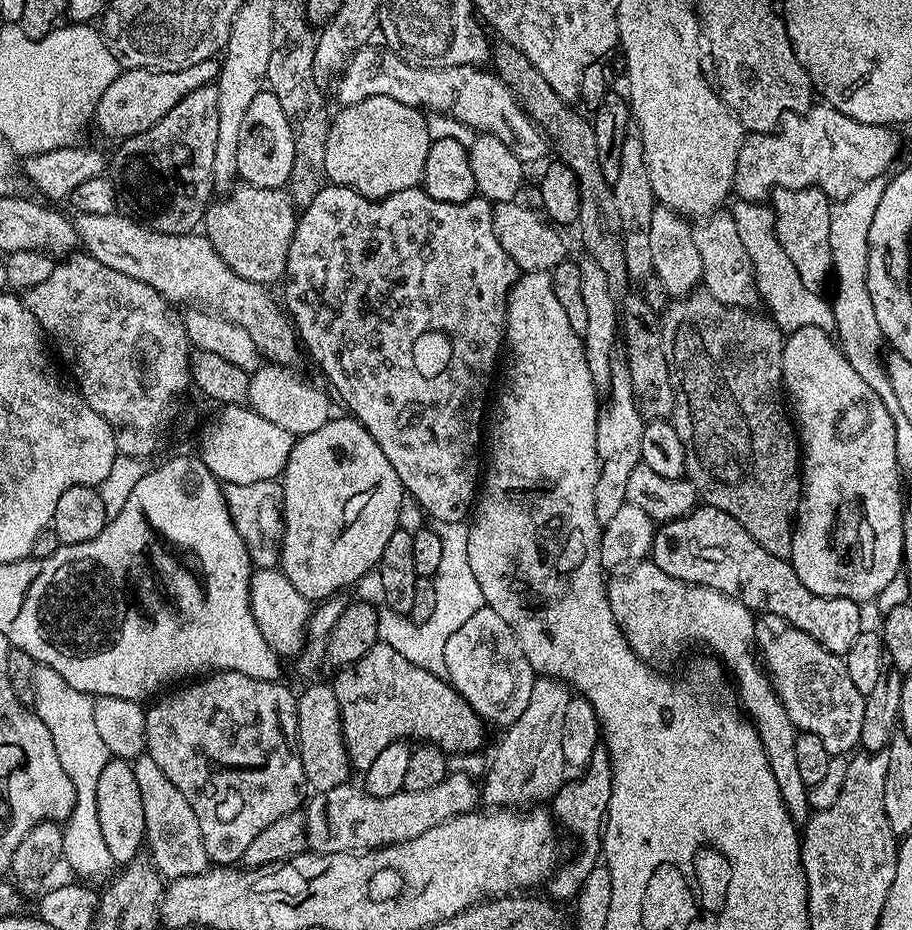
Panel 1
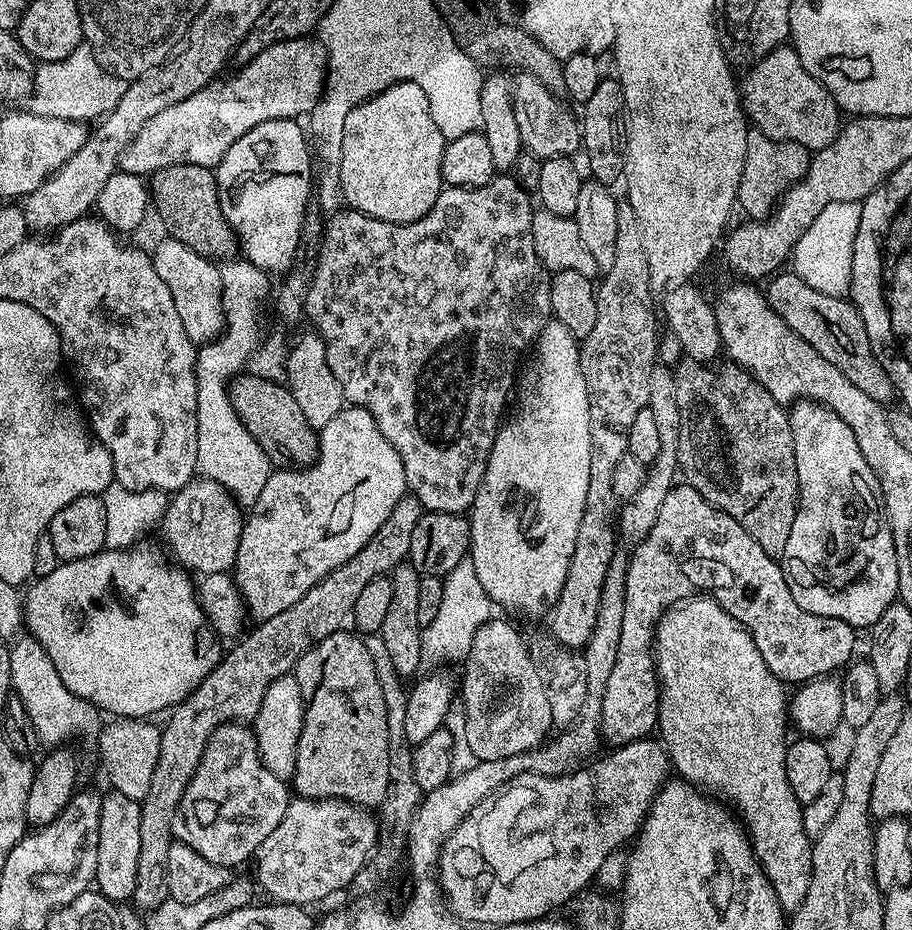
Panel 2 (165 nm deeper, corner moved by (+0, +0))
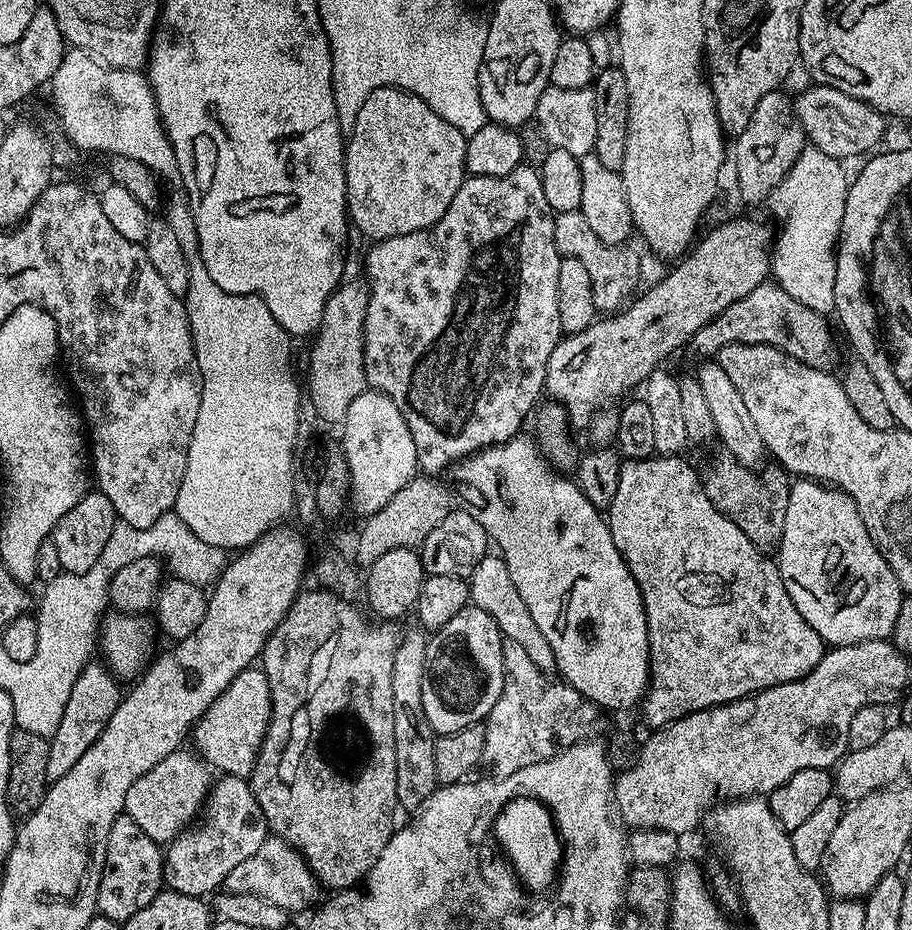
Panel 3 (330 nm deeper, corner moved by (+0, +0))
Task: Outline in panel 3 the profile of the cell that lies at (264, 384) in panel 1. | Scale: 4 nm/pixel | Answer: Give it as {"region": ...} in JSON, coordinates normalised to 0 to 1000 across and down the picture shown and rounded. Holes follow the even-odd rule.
{"region":[[[395,300],[382,301],[370,309],[364,318],[357,325],[355,337],[351,343],[351,351],[341,362],[342,375],[338,378],[338,419],[336,415],[336,426],[340,431],[341,438],[354,449],[355,453],[368,454],[376,453],[379,441],[384,441],[384,432],[393,428],[401,419],[399,408],[399,339],[404,328],[404,309]]]}

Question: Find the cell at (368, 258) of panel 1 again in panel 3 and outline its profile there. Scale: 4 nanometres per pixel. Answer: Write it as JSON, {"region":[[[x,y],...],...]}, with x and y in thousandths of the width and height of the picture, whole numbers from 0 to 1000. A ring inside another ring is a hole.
{"region":[[[571,178],[559,183],[559,187],[554,189],[519,189],[514,188],[510,192],[509,199],[502,204],[502,209],[498,209],[498,213],[493,217],[493,222],[489,226],[489,230],[485,230],[485,234],[480,234],[480,239],[476,239],[476,243],[458,247],[454,252],[441,252],[440,254],[429,254],[422,258],[413,258],[407,263],[408,268],[404,271],[404,299],[401,298],[401,306],[404,309],[404,328],[401,329],[401,338],[399,339],[399,408],[405,418],[413,422],[422,422],[429,430],[434,431],[434,435],[441,441],[441,445],[445,449],[445,458],[450,458],[450,467],[454,471],[454,484],[456,485],[456,497],[459,506],[466,512],[475,514],[481,513],[481,508],[490,509],[497,499],[504,498],[511,490],[519,490],[522,486],[527,486],[531,482],[538,482],[545,477],[553,477],[556,473],[561,473],[565,469],[571,468],[575,451],[583,443],[583,438],[588,434],[592,422],[599,417],[599,398],[603,389],[603,381],[607,381],[607,372],[616,365],[614,356],[614,347],[612,346],[612,286],[616,278],[614,271],[610,267],[610,261],[605,253],[607,252],[607,243],[605,238],[607,229],[605,223],[599,217],[599,209],[594,205],[594,196],[592,195],[592,186],[587,180],[578,181]]]}

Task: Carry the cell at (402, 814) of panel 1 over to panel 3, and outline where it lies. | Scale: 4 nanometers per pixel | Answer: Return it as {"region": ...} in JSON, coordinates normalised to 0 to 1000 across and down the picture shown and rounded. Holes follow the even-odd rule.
{"region":[[[295,899],[291,902],[282,917],[270,923],[270,927],[265,927],[265,931],[252,935],[245,954],[250,959],[279,961],[283,966],[314,978],[317,983],[325,983],[332,976],[341,977],[348,971],[349,947],[346,943],[342,941],[337,925],[310,900]]]}

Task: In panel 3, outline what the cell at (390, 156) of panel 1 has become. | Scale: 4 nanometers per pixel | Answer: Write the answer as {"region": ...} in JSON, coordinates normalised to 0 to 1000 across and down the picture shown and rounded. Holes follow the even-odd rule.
{"region":[[[431,94],[410,97],[410,101],[406,101],[406,105],[401,105],[401,110],[397,110],[397,118],[393,118],[393,125],[388,128],[386,140],[380,143],[377,157],[377,190],[382,205],[382,235],[385,244],[389,248],[391,245],[397,253],[405,254],[405,259],[411,260],[429,254],[454,252],[458,247],[476,243],[476,239],[480,239],[480,234],[485,234],[485,230],[489,230],[498,209],[502,209],[502,204],[509,199],[511,192],[509,171],[511,170],[512,156],[509,143],[503,142],[498,135],[493,135],[493,131],[489,131],[489,127],[476,123],[476,118],[471,118],[471,114],[454,100],[446,99],[444,95]]]}

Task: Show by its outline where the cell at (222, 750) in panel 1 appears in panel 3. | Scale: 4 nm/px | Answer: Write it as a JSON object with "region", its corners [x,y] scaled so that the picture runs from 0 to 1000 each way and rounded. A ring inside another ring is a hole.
{"region":[[[246,832],[240,838],[238,843],[236,840],[231,844],[221,866],[218,885],[214,889],[203,890],[183,909],[180,951],[195,961],[224,966],[227,959],[236,960],[236,955],[240,956],[245,952],[252,935],[265,931],[265,927],[282,917],[289,903],[296,899],[284,855],[277,852],[275,842],[266,834]]]}

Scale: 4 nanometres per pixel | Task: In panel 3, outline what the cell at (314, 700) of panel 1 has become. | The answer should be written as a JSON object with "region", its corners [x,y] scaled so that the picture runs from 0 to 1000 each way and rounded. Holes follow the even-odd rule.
{"region":[[[285,716],[268,718],[259,726],[257,733],[252,733],[250,741],[224,765],[224,771],[215,777],[213,796],[215,791],[216,805],[214,804],[214,808],[218,810],[236,829],[238,826],[238,831],[271,835],[282,820],[281,812],[284,811],[285,803],[289,800],[289,790],[294,787],[294,777],[299,777],[299,774],[300,740],[299,737],[295,735],[293,725],[291,725],[288,717]]]}

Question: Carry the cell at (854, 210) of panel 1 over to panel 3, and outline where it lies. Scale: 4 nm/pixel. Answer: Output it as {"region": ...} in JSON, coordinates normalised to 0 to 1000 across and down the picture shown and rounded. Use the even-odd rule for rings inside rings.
{"region":[[[883,157],[879,166],[871,174],[864,190],[855,197],[849,208],[849,215],[855,219],[864,219],[864,238],[860,246],[853,249],[846,268],[845,296],[850,304],[855,306],[862,316],[866,316],[875,325],[888,329],[894,335],[911,337],[917,330],[914,325],[914,299],[917,298],[917,263],[921,261],[921,244],[928,230],[928,213],[932,189],[925,186],[927,177],[910,166],[901,166],[901,161]]]}

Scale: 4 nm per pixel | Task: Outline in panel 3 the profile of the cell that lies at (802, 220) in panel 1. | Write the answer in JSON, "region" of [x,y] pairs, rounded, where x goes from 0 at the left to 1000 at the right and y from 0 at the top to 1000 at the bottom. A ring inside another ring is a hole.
{"region":[[[850,97],[840,101],[827,123],[822,123],[822,135],[806,147],[807,155],[807,202],[820,219],[829,219],[848,210],[855,197],[864,190],[875,166],[884,157],[884,147],[877,130],[873,128],[870,104],[863,103],[860,97]]]}

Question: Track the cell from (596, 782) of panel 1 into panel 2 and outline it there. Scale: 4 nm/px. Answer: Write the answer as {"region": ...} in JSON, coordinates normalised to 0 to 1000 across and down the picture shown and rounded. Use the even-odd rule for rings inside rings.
{"region":[[[753,518],[742,519],[726,539],[726,548],[717,561],[713,574],[692,590],[686,613],[686,653],[682,656],[682,686],[673,708],[673,720],[664,732],[664,742],[660,746],[658,768],[658,790],[667,802],[690,800],[707,795],[711,787],[720,782],[721,758],[724,756],[724,737],[719,730],[719,711],[717,709],[717,689],[719,673],[734,654],[747,648],[760,639],[775,639],[800,660],[811,674],[825,684],[836,712],[850,727],[864,738],[876,738],[922,722],[935,709],[939,697],[940,676],[933,675],[919,665],[906,665],[888,660],[871,647],[866,630],[860,620],[859,610],[844,597],[805,557],[788,551],[781,542],[775,542]]]}

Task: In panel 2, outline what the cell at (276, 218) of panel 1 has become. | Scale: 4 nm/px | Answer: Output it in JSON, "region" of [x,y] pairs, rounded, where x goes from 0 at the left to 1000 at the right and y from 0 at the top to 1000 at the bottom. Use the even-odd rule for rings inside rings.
{"region":[[[192,176],[167,186],[164,190],[164,219],[175,231],[185,255],[208,265],[217,273],[234,282],[246,282],[249,275],[260,274],[259,249],[243,230],[239,189],[234,182],[216,176]]]}

